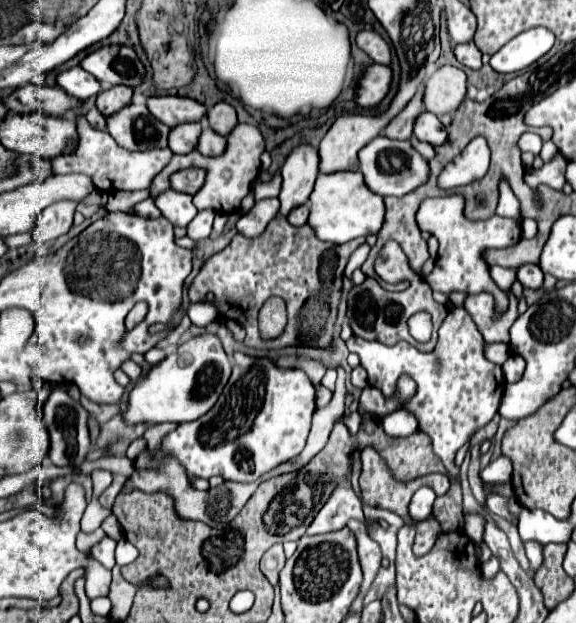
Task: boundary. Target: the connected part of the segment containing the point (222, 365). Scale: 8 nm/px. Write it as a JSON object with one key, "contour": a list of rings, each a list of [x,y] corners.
{"contour":[[[201,334],[179,344],[163,362],[141,378],[129,394],[129,406],[125,420],[129,424],[159,424],[159,422],[193,422],[203,416],[217,402],[223,386],[231,376],[231,360],[225,354],[221,342],[213,334]]]}

